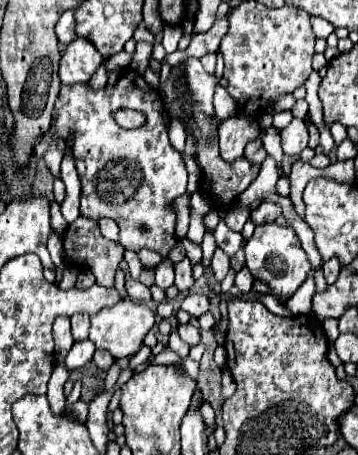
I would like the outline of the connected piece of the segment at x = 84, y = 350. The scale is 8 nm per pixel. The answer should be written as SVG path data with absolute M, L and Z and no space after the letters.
M83 340L83 342L73 344L71 352L69 352L67 358L65 358L65 368L67 368L69 372L73 372L73 370L85 366L85 364L91 360L93 352L95 352L95 344L93 344L91 340Z

